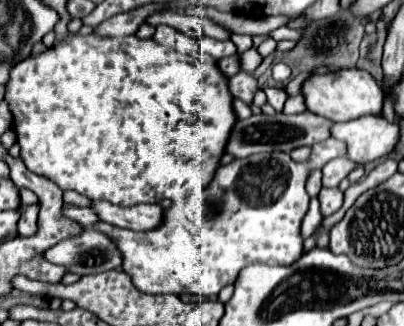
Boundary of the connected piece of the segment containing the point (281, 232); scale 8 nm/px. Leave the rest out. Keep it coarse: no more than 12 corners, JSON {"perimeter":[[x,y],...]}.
{"perimeter":[[334,137],[296,163],[234,159],[204,205],[164,225],[108,223],[144,293],[214,297],[252,263],[302,255],[306,179]]}

